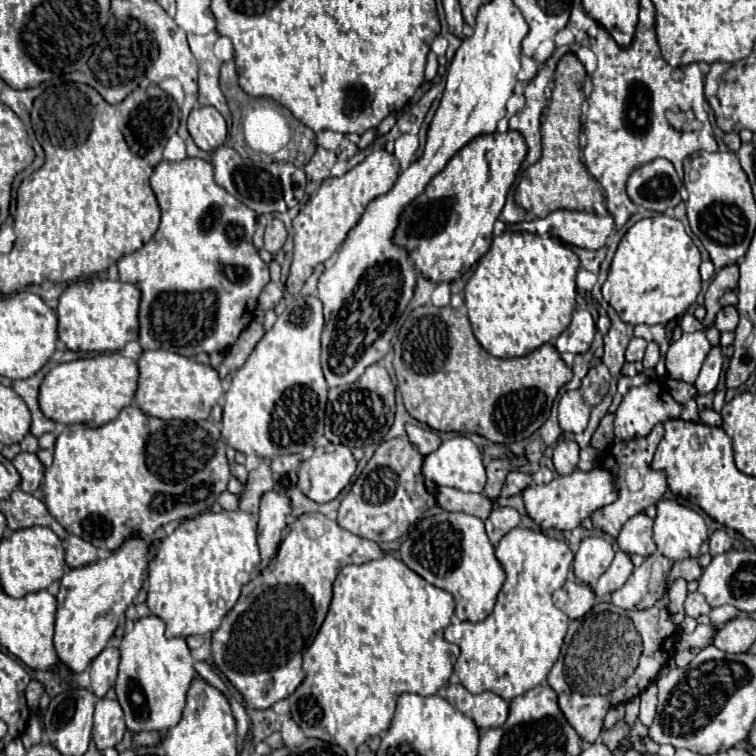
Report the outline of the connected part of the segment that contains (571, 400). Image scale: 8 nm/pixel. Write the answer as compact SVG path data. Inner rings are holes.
M567 391L559 399L559 425L565 433L583 433L589 421L591 407L583 401L581 391Z

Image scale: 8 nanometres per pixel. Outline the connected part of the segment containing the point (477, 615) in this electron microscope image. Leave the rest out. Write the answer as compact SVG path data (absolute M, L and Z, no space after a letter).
M449 511L425 517L409 531L401 547L403 563L411 571L455 597L455 615L461 621L483 621L493 611L505 581L505 571L495 557L495 551L485 533L485 525L479 517Z

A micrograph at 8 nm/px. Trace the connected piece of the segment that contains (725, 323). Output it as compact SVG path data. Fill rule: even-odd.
M723 307L719 313L717 313L717 319L715 319L715 327L723 333L723 331L735 331L739 323L739 315L737 315L737 309L735 307Z

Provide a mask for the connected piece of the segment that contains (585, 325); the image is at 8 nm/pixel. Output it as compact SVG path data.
M575 309L569 327L557 337L555 347L559 353L585 353L595 337L595 321L587 309Z

